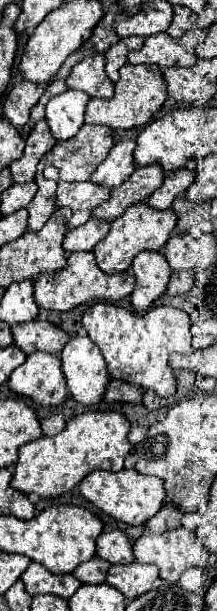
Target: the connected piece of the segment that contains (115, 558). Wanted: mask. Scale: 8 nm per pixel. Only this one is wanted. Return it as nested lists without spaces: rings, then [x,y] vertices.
[[[120,528],[106,530],[96,540],[96,556],[108,560],[110,564],[134,562],[132,542],[128,540],[128,536]]]

